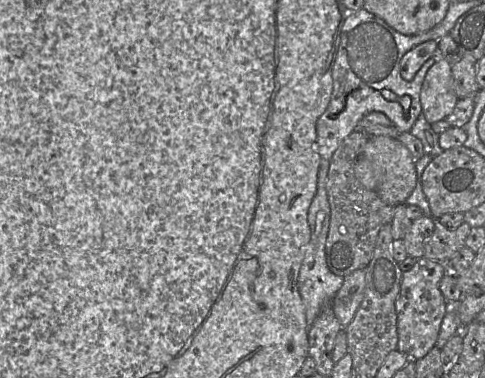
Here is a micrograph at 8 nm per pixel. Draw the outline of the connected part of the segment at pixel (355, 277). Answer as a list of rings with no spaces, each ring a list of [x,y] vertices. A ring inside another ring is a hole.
[[[358,269],[344,277],[340,290],[332,301],[333,312],[345,329],[353,320],[363,299],[365,269]]]

